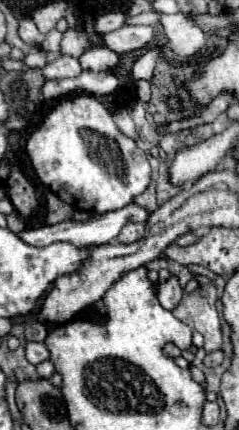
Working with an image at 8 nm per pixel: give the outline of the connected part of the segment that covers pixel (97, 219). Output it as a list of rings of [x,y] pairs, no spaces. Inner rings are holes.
[[[126,205],[118,211],[110,211],[110,213],[102,213],[102,215],[90,215],[90,219],[86,221],[62,221],[62,223],[56,223],[56,225],[46,225],[46,227],[38,227],[38,229],[24,229],[18,233],[18,237],[28,243],[28,245],[34,245],[34,247],[46,247],[50,243],[56,243],[56,241],[64,241],[64,243],[70,243],[74,247],[98,247],[98,245],[104,245],[104,243],[112,243],[118,233],[122,231],[122,227],[126,225],[126,221],[136,221],[136,223],[146,223],[148,219],[148,211],[144,211],[142,207],[138,205]]]

